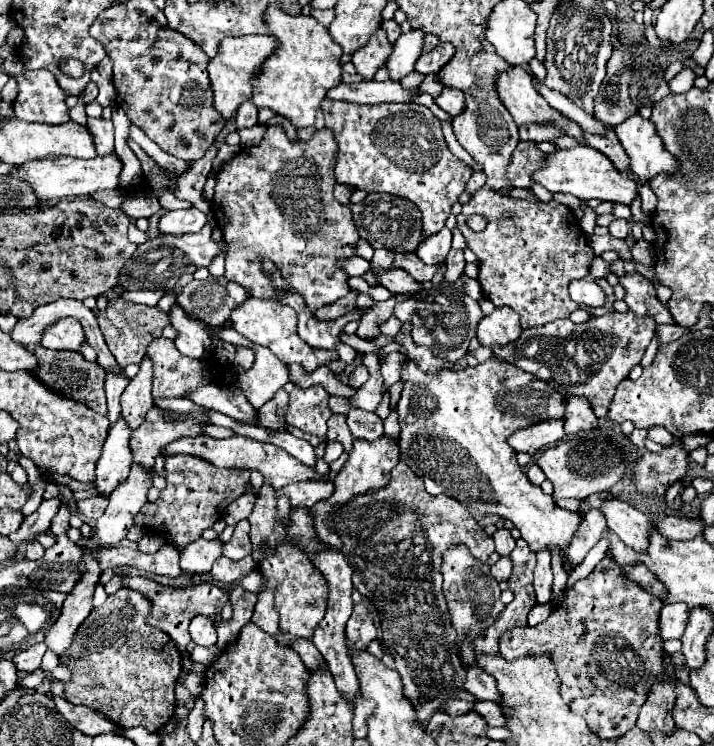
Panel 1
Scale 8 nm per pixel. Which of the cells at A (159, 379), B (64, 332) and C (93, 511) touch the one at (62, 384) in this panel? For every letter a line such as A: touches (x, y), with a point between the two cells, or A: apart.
A: apart
B: touches (65, 349)
C: apart

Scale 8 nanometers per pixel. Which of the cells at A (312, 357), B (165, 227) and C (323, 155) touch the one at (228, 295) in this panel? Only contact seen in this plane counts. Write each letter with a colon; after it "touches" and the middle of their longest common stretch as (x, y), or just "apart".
A: touches (237, 307)
B: apart
C: touches (238, 283)

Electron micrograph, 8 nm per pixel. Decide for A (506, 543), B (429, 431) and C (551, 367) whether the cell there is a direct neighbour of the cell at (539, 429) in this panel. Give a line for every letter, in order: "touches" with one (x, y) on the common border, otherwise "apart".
A: apart
B: touches (525, 427)
C: apart

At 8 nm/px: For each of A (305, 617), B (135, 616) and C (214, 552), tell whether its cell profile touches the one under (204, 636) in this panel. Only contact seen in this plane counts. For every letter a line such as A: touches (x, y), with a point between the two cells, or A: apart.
A: apart
B: apart
C: apart

